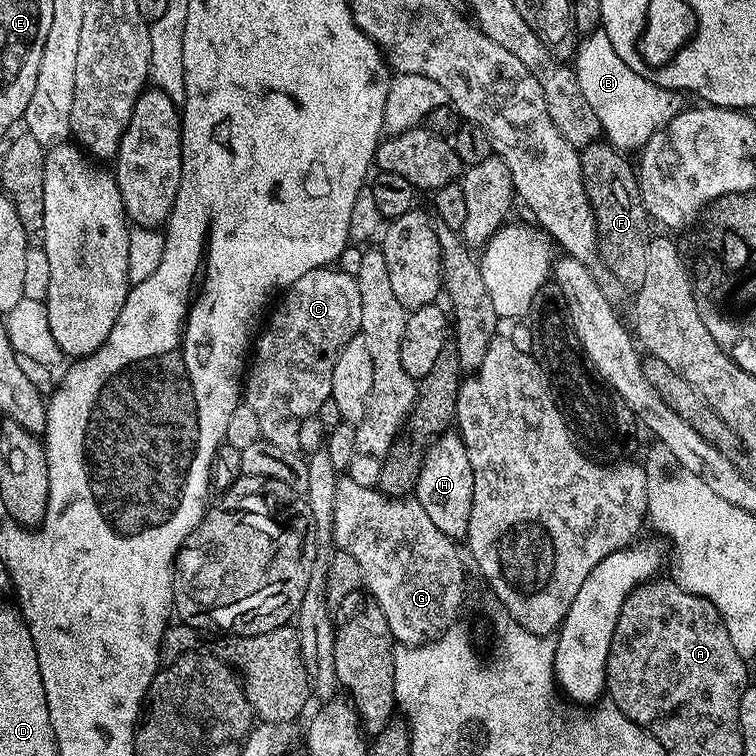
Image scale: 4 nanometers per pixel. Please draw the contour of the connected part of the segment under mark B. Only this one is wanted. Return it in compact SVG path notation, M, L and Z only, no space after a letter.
M603 30L589 32L581 40L584 41L574 52L574 71L582 94L586 94L586 102L590 102L590 110L594 110L598 118L603 139L625 154L635 153L658 129L684 111L685 93L671 92L642 78L642 74L634 74L634 70L618 58L618 50L610 46L610 38Z

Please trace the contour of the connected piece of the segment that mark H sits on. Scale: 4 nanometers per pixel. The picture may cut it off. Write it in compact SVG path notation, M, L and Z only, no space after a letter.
M447 430L440 433L432 440L424 453L424 461L421 462L421 470L417 476L414 489L414 498L426 510L426 514L452 540L463 541L468 535L470 526L470 506L474 498L474 470L470 470L470 457L466 454L466 446L462 442L460 433L455 430Z

